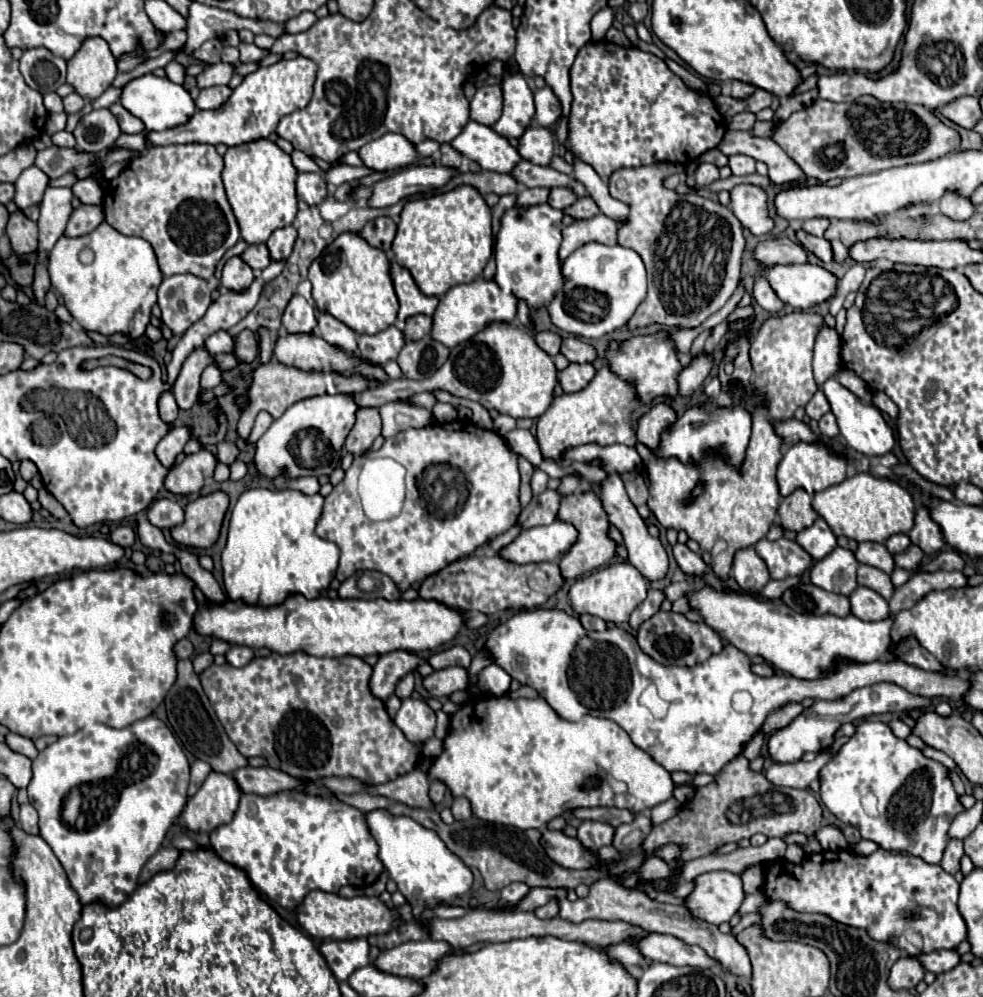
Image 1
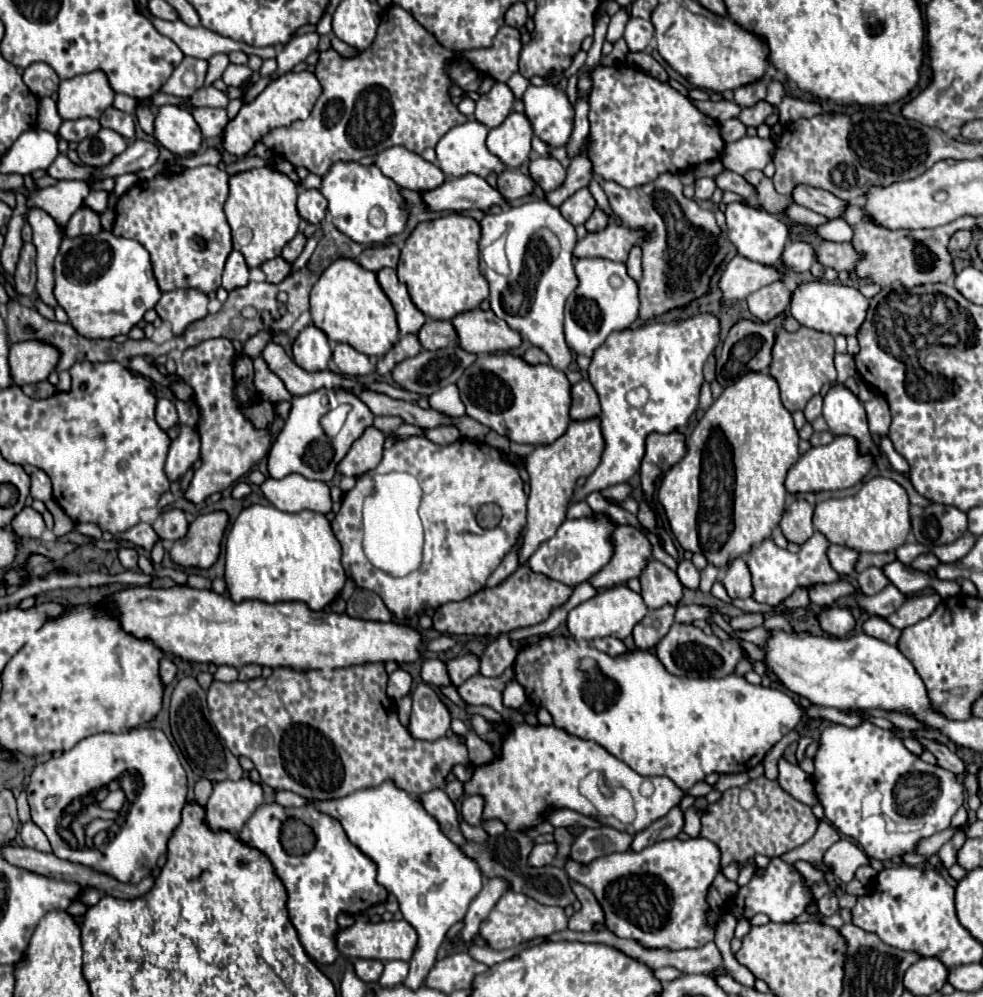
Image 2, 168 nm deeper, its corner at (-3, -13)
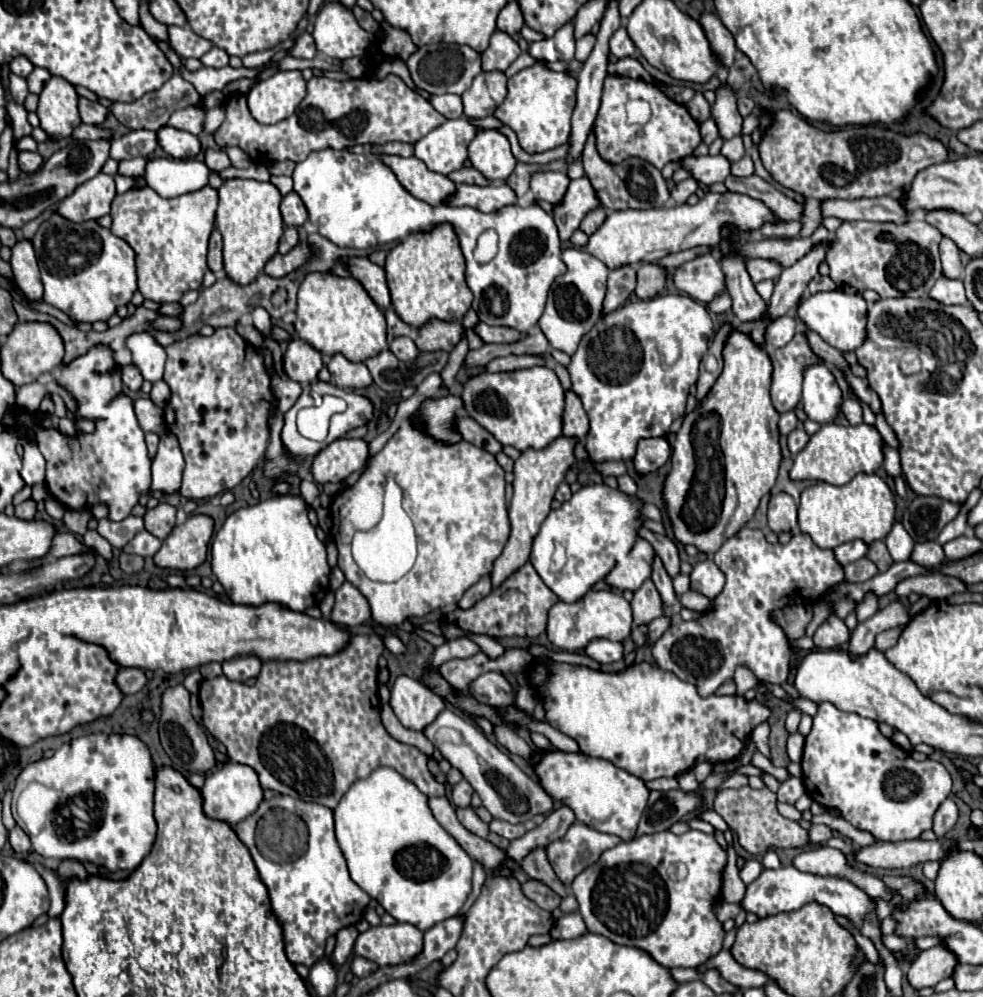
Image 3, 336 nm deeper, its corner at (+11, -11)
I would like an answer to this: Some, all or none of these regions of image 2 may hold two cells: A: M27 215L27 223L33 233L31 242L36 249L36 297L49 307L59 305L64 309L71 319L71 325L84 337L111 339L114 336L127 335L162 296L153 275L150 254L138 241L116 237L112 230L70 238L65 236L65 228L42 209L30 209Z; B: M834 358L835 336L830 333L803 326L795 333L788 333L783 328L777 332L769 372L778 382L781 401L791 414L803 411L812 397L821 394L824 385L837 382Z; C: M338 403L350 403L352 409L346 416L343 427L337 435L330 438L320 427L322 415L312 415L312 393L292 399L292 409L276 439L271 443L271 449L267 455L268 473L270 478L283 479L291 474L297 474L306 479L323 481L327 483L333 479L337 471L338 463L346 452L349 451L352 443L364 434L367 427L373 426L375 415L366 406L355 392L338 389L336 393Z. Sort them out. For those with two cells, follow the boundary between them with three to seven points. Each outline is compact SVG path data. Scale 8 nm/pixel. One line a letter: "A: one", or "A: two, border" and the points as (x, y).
A: two, border (64, 235), (52, 263), (54, 277), (52, 292), (58, 304)
B: one
C: one

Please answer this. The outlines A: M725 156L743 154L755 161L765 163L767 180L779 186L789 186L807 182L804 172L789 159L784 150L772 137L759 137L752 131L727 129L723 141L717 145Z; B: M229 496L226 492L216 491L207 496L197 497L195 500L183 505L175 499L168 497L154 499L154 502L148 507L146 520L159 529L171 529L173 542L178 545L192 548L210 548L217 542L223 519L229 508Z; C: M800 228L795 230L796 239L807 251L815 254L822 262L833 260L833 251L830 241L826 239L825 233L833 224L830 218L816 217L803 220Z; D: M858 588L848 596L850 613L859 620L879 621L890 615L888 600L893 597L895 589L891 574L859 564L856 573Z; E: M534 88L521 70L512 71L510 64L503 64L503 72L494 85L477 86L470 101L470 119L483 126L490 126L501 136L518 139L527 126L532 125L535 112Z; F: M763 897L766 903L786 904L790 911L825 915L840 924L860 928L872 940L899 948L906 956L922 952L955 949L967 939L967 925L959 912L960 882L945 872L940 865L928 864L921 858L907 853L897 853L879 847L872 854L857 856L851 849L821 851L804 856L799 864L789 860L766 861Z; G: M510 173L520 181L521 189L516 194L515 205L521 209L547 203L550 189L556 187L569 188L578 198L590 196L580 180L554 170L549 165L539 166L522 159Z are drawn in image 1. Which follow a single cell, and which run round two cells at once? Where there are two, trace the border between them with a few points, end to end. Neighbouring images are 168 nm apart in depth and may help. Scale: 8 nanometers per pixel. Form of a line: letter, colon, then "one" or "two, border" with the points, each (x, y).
A: one
B: two, border (183, 505), (183, 521), (171, 529)
C: two, border (800, 228), (802, 227), (815, 235), (824, 236)
D: two, border (858, 585), (874, 589), (887, 601)
E: two, border (498, 82), (501, 90), (502, 108), (493, 126)
F: one
G: two, border (521, 188), (526, 186), (546, 187), (549, 189)

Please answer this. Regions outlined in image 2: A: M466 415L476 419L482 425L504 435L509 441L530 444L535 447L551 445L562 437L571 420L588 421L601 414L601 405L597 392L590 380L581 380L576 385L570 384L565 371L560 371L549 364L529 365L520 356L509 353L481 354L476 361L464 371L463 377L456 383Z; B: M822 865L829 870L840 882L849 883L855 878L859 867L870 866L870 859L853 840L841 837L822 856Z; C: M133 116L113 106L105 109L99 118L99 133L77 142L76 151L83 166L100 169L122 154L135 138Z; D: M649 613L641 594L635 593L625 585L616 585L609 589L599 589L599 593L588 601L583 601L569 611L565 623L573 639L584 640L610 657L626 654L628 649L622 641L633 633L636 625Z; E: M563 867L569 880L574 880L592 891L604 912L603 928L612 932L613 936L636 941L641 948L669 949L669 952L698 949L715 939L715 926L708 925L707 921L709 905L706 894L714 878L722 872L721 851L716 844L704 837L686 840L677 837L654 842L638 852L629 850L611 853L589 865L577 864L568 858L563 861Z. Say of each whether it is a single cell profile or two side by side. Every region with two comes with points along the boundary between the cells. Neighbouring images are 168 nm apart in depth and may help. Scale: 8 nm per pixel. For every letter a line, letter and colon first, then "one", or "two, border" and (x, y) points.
A: two, border (573, 386), (570, 389), (569, 417), (571, 419)
B: one
C: two, border (101, 128), (110, 128), (129, 141)
D: two, border (621, 640), (615, 636), (601, 636), (590, 642)
E: one

